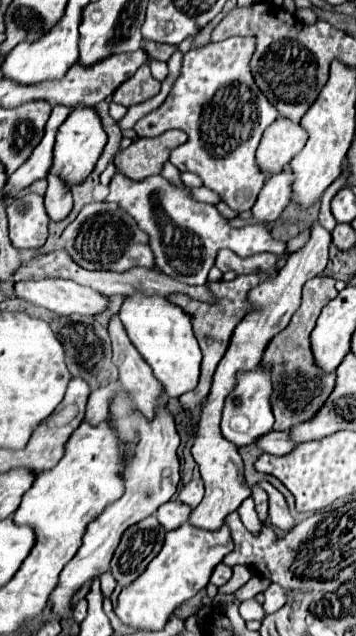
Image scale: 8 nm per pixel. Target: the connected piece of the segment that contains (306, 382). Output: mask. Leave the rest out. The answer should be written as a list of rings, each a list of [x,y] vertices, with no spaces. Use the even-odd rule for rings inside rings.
[[[314,277],[306,281],[302,289],[302,303],[294,313],[290,325],[276,337],[272,337],[272,341],[264,351],[262,365],[266,365],[272,371],[272,385],[274,385],[274,391],[270,395],[270,405],[276,419],[274,431],[290,431],[292,427],[310,421],[322,409],[322,405],[326,403],[328,395],[336,385],[336,373],[324,373],[322,369],[318,369],[314,357],[310,355],[312,353],[310,333],[316,325],[316,319],[322,307],[328,305],[336,295],[338,291],[334,287],[332,277]]]

